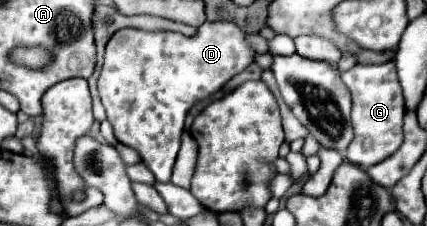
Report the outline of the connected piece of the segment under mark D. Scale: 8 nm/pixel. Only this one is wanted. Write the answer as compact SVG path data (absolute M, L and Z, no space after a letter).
M222 20L204 22L194 36L184 36L177 32L142 32L134 28L120 30L106 46L104 66L98 78L98 92L118 142L134 148L158 182L170 182L188 110L194 106L194 102L218 92L232 76L242 72L254 60L254 56L256 50L246 42L246 32L236 24Z

